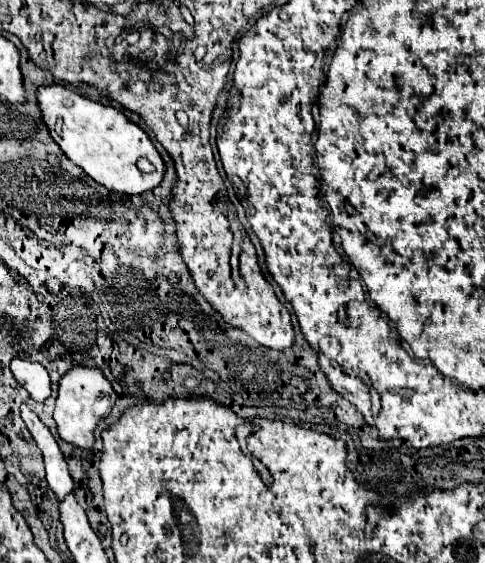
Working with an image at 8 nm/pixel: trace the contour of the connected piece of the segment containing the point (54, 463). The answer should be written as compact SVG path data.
M26 404L22 406L22 420L26 422L32 438L36 440L36 444L44 456L46 480L48 480L50 488L54 490L58 500L64 500L64 496L74 490L74 480L68 472L68 464L64 460L64 454L62 454L58 442L54 440L48 426Z

